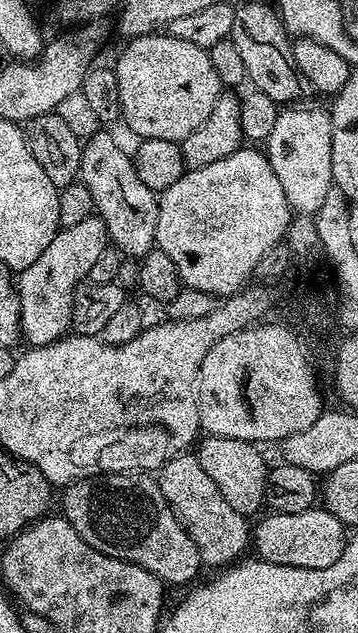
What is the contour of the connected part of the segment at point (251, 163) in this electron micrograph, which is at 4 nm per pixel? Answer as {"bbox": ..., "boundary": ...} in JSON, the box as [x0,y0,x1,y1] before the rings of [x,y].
{"bbox":[155,145,292,297],"boundary":[[[244,145],[229,153],[229,157],[213,161],[213,165],[184,170],[180,179],[162,191],[157,209],[155,245],[169,256],[173,265],[177,265],[182,286],[201,289],[201,293],[216,297],[226,297],[248,286],[261,257],[265,257],[273,245],[284,242],[292,218],[285,189],[281,189],[281,181],[277,181],[277,173],[273,173],[273,165],[266,154],[254,146]]]}

